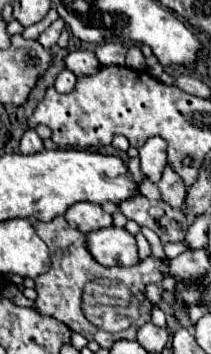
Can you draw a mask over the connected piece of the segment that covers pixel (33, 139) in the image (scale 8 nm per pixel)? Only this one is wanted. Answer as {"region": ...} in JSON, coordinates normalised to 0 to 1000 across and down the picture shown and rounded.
{"region":[[[133,364],[95,398],[95,427],[104,432],[180,432],[180,427],[209,427],[209,404],[199,393],[180,387],[180,376],[161,364]]]}

